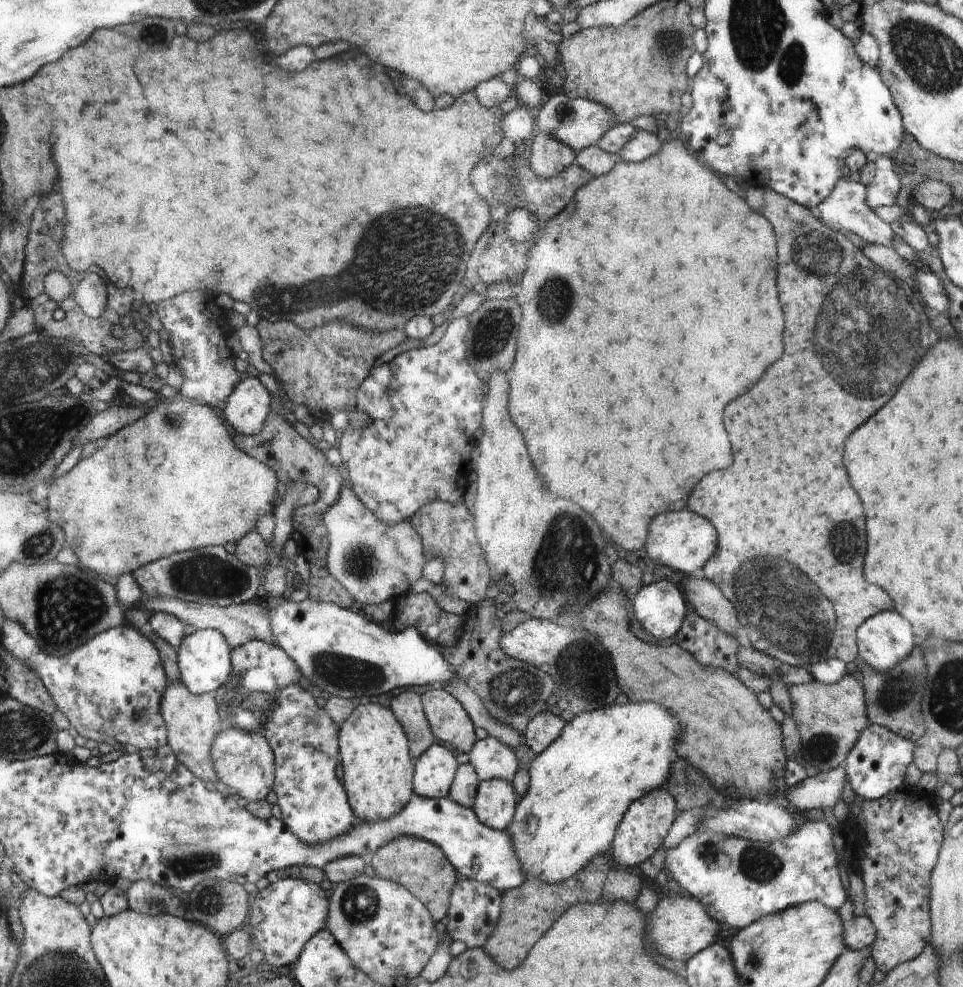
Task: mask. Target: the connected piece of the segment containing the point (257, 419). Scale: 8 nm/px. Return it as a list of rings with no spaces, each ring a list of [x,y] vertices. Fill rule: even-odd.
[[[244,378],[234,388],[233,395],[227,403],[227,408],[223,411],[223,416],[229,423],[242,435],[258,435],[264,427],[266,419],[266,412],[270,412],[270,394],[268,390],[260,384],[259,378]]]

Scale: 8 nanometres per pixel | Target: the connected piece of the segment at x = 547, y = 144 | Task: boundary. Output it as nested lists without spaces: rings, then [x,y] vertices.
[[[547,133],[532,138],[529,164],[538,179],[548,179],[561,174],[568,166],[576,163],[577,156],[568,145]]]

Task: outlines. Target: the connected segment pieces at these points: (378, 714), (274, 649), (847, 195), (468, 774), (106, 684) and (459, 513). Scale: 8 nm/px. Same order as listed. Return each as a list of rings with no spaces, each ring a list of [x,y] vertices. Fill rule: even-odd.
[[[360,704],[340,728],[344,790],[359,822],[378,823],[398,815],[412,798],[412,762],[408,740],[393,712],[380,704]]]
[[[253,639],[242,648],[234,649],[234,672],[244,672],[252,666],[268,668],[276,678],[279,690],[298,683],[314,699],[322,696],[322,690],[304,679],[297,665],[274,643]]]
[[[841,179],[833,193],[817,207],[820,212],[820,221],[836,230],[846,230],[856,234],[866,243],[878,244],[894,248],[892,238],[896,235],[890,224],[882,221],[875,214],[874,210],[866,205],[866,188],[860,183],[852,182],[850,179]]]
[[[459,765],[447,798],[462,807],[473,809],[476,806],[477,789],[480,785],[480,778],[472,765]]]
[[[6,616],[1,633],[5,648],[39,675],[59,710],[70,719],[82,737],[115,748],[125,744],[134,745],[140,751],[156,751],[169,745],[169,725],[163,716],[163,700],[171,684],[169,674],[159,647],[136,627],[122,626],[105,631],[68,655],[47,653],[22,624]]]
[[[462,498],[455,504],[439,499],[424,503],[410,522],[424,542],[425,557],[440,557],[445,563],[444,577],[441,581],[446,585],[444,595],[453,595],[478,605],[486,600],[486,589],[492,581],[490,569],[475,536],[473,521],[474,516],[467,510]]]

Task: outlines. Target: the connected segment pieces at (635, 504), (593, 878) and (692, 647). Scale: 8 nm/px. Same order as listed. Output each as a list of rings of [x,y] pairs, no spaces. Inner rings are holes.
[[[679,138],[677,140],[662,143],[661,150],[658,151],[658,154],[646,158],[644,162],[632,164],[622,160],[619,164],[616,164],[608,174],[591,179],[589,183],[582,186],[574,194],[574,199],[545,225],[545,229],[535,244],[536,246],[533,247],[529,253],[527,262],[528,268],[526,268],[526,271],[524,272],[524,278],[522,278],[522,282],[517,286],[515,292],[518,305],[522,308],[522,324],[519,324],[520,328],[518,328],[518,350],[516,352],[516,360],[514,360],[514,365],[510,371],[514,374],[514,378],[510,378],[510,417],[514,416],[514,424],[518,424],[518,428],[522,428],[522,436],[526,436],[526,446],[530,448],[530,456],[534,456],[534,468],[538,468],[538,474],[542,476],[542,482],[546,484],[548,492],[556,494],[558,498],[568,498],[568,500],[574,500],[576,504],[582,504],[582,508],[586,508],[586,510],[590,512],[590,516],[594,516],[594,520],[598,520],[598,526],[600,526],[600,528],[614,540],[614,544],[618,544],[620,548],[624,548],[627,552],[636,552],[638,550],[645,551],[651,528],[650,522],[653,523],[652,518],[657,519],[656,514],[658,514],[658,510],[660,510],[660,514],[662,514],[662,512],[670,513],[670,510],[682,510],[684,506],[687,508],[689,503],[688,496],[692,494],[692,486],[696,486],[696,482],[698,482],[702,476],[706,476],[706,474],[712,472],[712,470],[724,470],[724,468],[728,468],[728,466],[732,464],[730,438],[728,438],[728,434],[726,434],[726,430],[724,430],[724,424],[722,424],[722,410],[724,410],[724,406],[726,406],[730,400],[742,396],[748,388],[752,388],[752,386],[760,380],[760,376],[766,372],[766,368],[768,368],[770,364],[774,364],[774,362],[782,356],[782,350],[784,350],[784,348],[782,348],[784,314],[782,314],[782,308],[780,308],[780,302],[778,302],[778,292],[776,292],[776,268],[778,268],[778,264],[776,264],[776,238],[774,238],[774,230],[772,230],[770,222],[768,222],[764,216],[752,212],[750,206],[748,206],[738,194],[730,192],[730,190],[724,186],[724,182],[722,182],[708,166],[702,166],[702,164],[684,148],[684,143],[680,142]],[[590,286],[592,286],[592,296],[594,296],[596,292],[600,294],[600,290],[604,292],[604,288],[606,288],[606,292],[610,292],[610,296],[608,296],[610,300],[606,298],[606,302],[604,302],[606,306],[600,304],[600,298],[604,298],[604,294],[598,296],[598,300],[596,300],[596,304],[602,306],[606,312],[600,312],[598,308],[594,310],[594,306],[592,306],[592,308],[582,306],[582,310],[580,310],[580,292],[584,294]],[[630,450],[634,452],[632,462],[642,466],[642,478],[640,478],[640,466],[628,466],[628,452],[630,452]],[[656,460],[664,460],[666,468],[662,468],[660,464],[656,464]]]
[[[594,856],[589,865],[582,868],[577,875],[572,876],[570,879],[558,883],[546,883],[538,878],[526,878],[524,883],[520,887],[515,887],[502,892],[502,913],[496,926],[496,931],[493,936],[485,944],[484,950],[489,956],[497,962],[501,968],[516,968],[521,966],[530,950],[534,947],[534,944],[544,936],[544,934],[554,925],[554,922],[558,921],[558,918],[562,914],[571,908],[573,905],[579,903],[596,903],[603,899],[604,892],[602,892],[602,884],[604,884],[604,878],[608,873],[608,864],[603,856]]]
[[[694,610],[676,635],[676,644],[685,649],[702,667],[737,674],[740,642],[714,621],[699,616]]]

